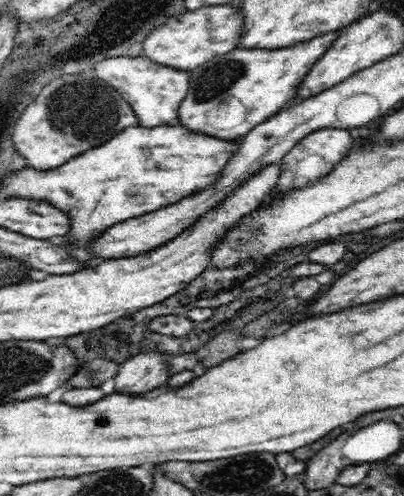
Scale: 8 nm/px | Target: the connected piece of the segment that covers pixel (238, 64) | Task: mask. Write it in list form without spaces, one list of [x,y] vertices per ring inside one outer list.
[[[330,32],[314,40],[302,41],[302,44],[270,50],[235,48],[234,52],[218,56],[189,71],[190,90],[178,108],[182,126],[224,140],[241,140],[249,130],[292,106],[304,77],[330,48],[336,36],[338,32]]]

